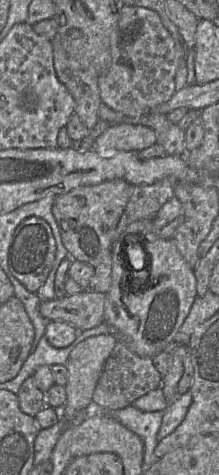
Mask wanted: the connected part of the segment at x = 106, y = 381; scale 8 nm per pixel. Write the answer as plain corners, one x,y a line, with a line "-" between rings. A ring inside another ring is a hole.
117,341
107,358
93,392
92,401
108,410
131,405
136,399
161,387
162,377
153,365
152,358
141,357
122,341

